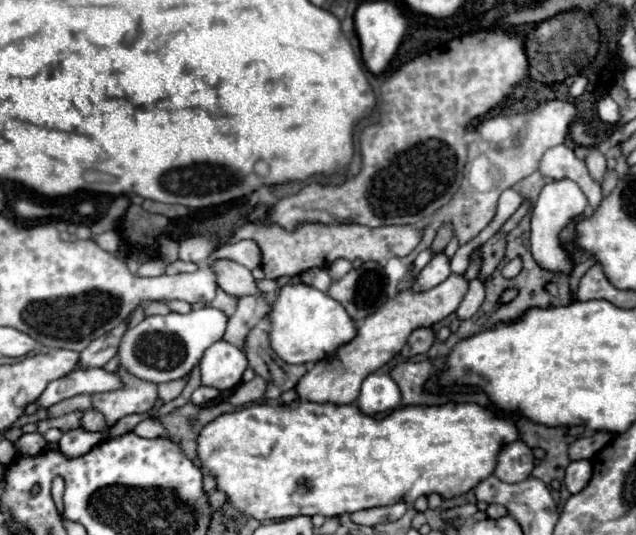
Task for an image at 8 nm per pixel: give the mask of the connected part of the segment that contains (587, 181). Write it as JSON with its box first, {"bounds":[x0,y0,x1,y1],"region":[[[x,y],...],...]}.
{"bounds":[539,146,603,208],"region":[[[555,146],[551,150],[545,152],[543,160],[541,160],[541,168],[539,172],[551,180],[561,180],[561,178],[571,178],[573,182],[577,182],[583,190],[583,194],[589,200],[591,208],[597,208],[603,194],[601,194],[601,184],[593,182],[593,178],[589,176],[589,170],[585,166],[583,160],[579,160],[575,156],[575,150],[571,146]]]}

